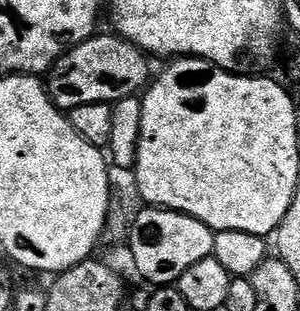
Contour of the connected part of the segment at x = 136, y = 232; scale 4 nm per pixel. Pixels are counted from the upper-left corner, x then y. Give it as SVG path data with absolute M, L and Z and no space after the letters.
M142 209L129 224L128 248L135 269L150 285L174 285L180 276L192 269L192 265L196 265L196 261L213 256L214 236L215 232L208 225L183 211Z

